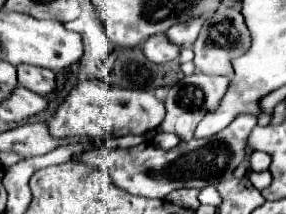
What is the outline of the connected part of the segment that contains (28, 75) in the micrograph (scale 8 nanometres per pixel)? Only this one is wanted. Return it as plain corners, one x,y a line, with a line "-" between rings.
27,64
17,66
17,80
21,86
41,96
49,94
55,88
55,74
39,66
27,66

